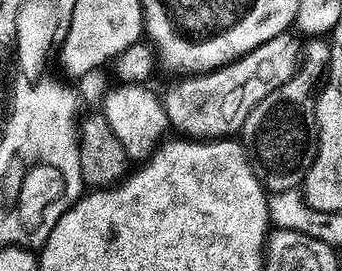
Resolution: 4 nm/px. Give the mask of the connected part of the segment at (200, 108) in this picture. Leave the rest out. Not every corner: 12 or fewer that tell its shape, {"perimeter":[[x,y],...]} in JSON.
{"perimeter":[[282,33],[218,70],[175,81],[167,123],[190,140],[237,135],[245,86],[288,81]]}

